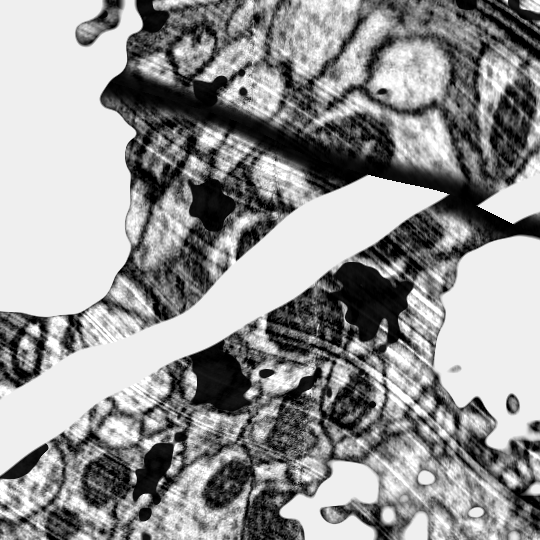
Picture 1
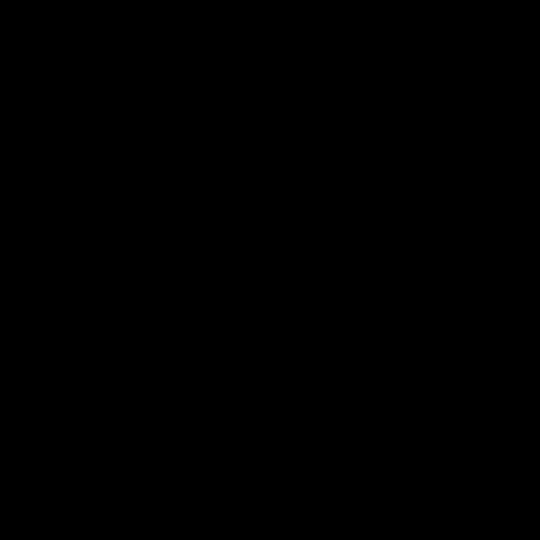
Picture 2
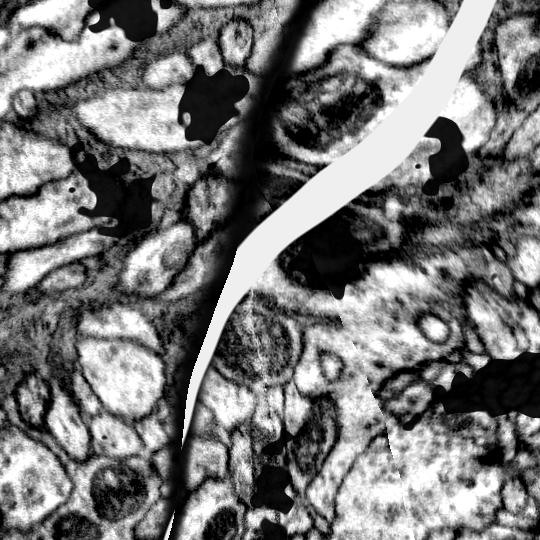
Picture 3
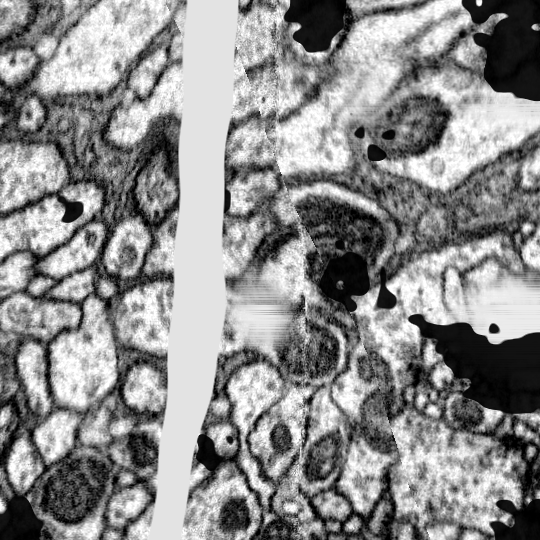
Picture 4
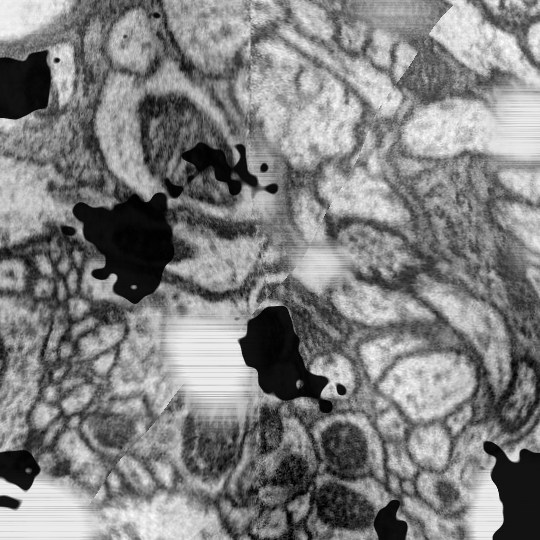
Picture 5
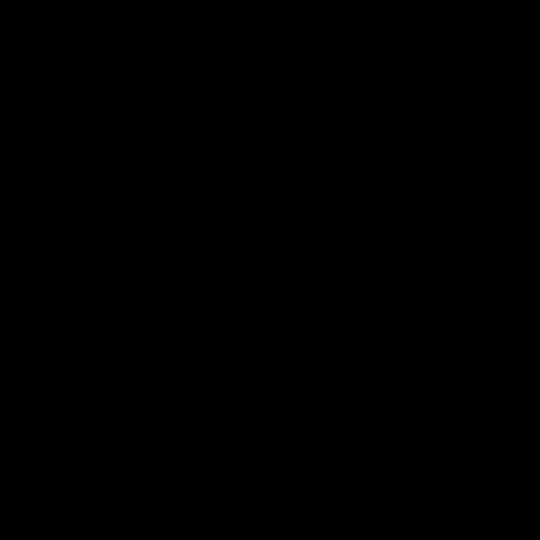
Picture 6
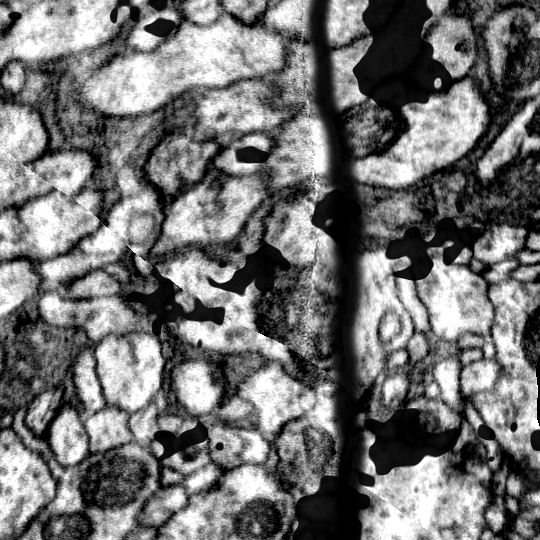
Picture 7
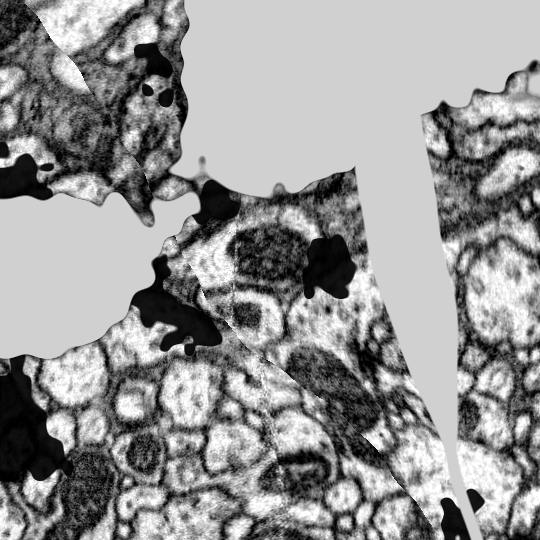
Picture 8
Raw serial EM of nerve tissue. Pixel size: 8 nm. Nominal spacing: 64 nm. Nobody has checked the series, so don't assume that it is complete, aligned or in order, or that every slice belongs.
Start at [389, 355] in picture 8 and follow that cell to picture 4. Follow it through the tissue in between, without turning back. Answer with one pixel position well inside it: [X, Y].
[442, 376]

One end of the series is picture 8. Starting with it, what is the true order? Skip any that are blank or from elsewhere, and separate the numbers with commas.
8, 4, 7, 3, 1, 5

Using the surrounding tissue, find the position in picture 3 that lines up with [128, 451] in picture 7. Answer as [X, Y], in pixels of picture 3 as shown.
[134, 457]

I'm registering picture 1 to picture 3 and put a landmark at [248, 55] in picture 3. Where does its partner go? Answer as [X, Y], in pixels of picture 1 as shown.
[213, 57]

